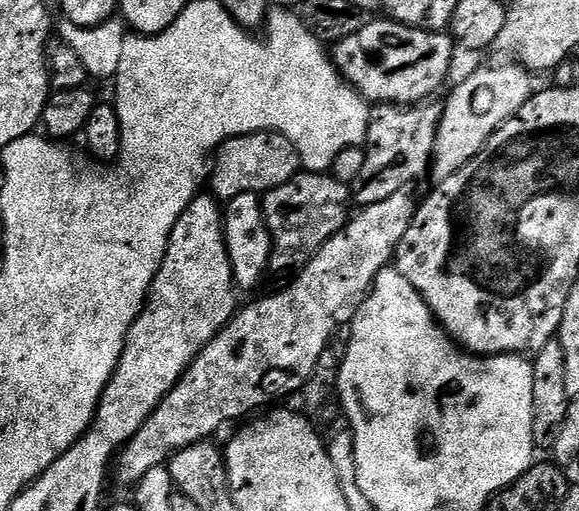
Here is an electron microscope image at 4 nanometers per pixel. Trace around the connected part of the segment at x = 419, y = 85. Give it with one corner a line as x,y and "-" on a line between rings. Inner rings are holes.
393,20
367,21
352,36
333,43
332,61
339,74
370,104
409,107
435,97
454,62
456,43
449,33
420,30

